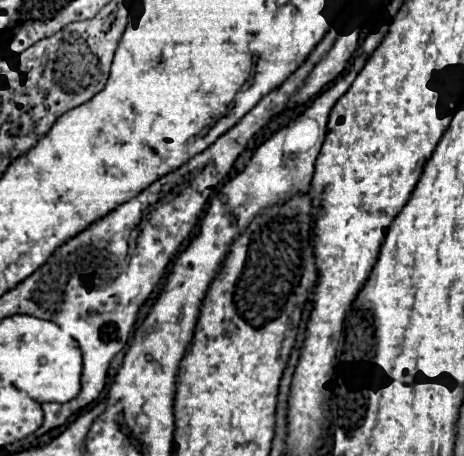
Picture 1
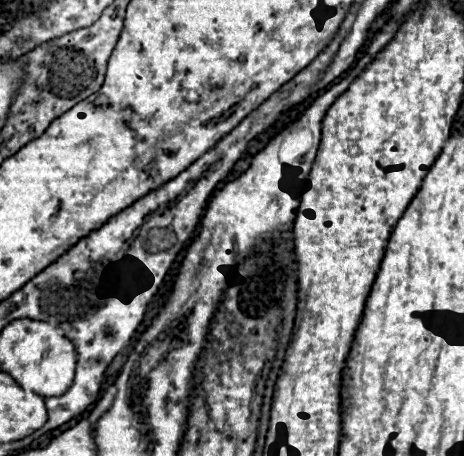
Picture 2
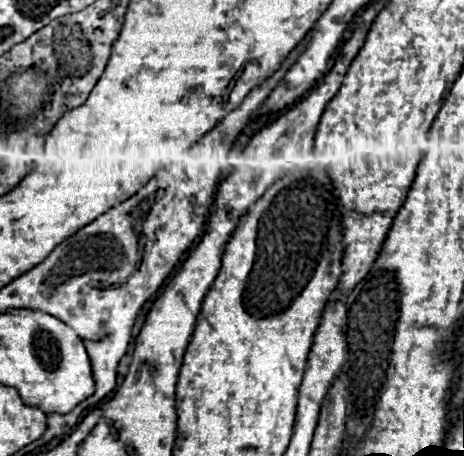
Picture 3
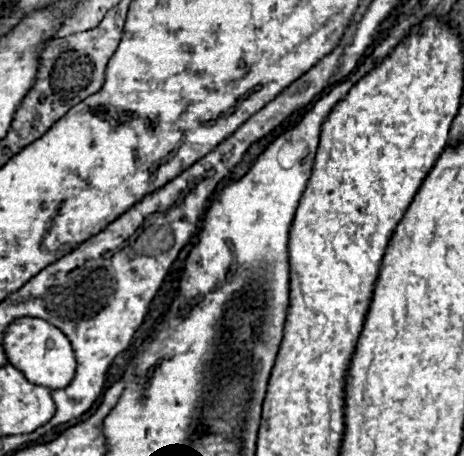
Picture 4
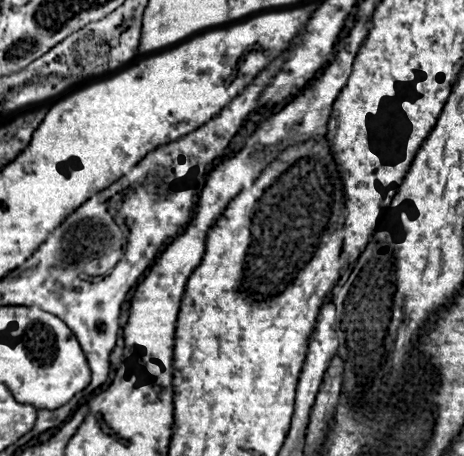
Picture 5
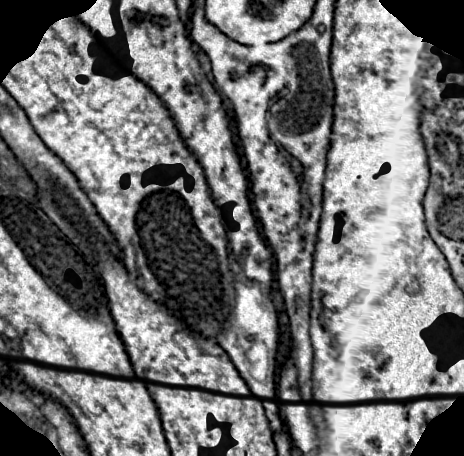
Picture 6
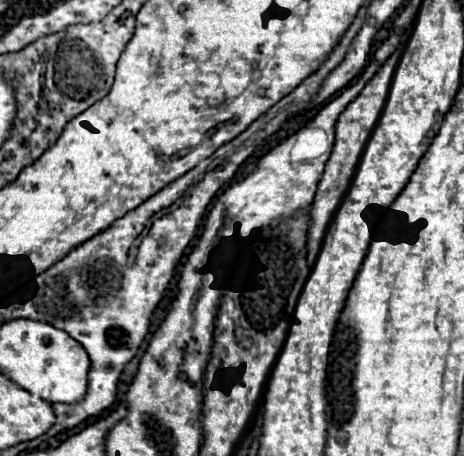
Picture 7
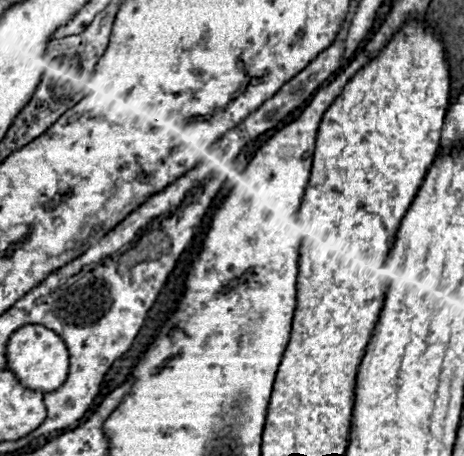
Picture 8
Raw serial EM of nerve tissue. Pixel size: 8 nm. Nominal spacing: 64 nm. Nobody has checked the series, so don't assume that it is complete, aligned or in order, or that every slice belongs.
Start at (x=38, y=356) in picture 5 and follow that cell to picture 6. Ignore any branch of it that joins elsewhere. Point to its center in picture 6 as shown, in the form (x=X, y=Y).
(x=259, y=5)

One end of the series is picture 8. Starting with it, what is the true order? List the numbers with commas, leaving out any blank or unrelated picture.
8, 4, 2, 7, 1, 6, 3, 5

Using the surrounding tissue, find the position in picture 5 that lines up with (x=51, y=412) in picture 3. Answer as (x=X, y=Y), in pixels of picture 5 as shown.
(x=42, y=405)

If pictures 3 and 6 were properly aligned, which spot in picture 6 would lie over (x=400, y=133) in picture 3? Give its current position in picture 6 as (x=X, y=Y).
(x=189, y=428)

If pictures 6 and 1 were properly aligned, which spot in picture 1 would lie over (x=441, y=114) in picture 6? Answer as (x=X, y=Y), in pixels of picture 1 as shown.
(x=10, y=144)

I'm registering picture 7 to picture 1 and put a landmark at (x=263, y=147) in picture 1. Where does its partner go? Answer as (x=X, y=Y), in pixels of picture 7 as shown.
(x=272, y=151)

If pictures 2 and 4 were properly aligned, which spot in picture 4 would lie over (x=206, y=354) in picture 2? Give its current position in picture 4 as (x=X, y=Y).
(x=204, y=355)

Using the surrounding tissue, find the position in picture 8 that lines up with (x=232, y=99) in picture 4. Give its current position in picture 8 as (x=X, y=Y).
(x=229, y=95)

